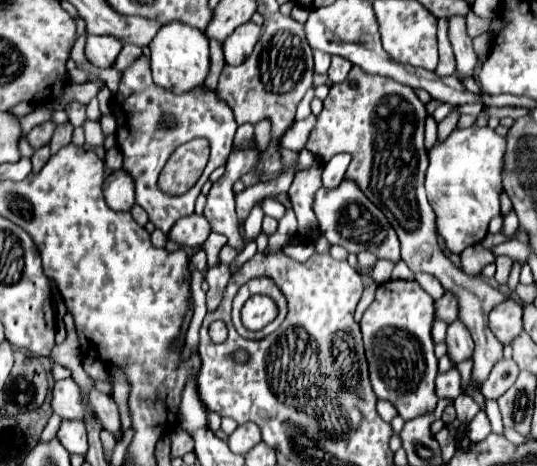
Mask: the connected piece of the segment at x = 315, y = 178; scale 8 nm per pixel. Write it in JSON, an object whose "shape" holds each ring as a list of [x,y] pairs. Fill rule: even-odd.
{"shape":[[[315,163],[307,169],[301,169],[295,179],[293,185],[289,187],[289,197],[293,201],[293,211],[299,219],[299,237],[301,239],[309,239],[307,237],[307,227],[313,225],[317,227],[315,221],[315,213],[313,213],[313,197],[317,193],[317,189],[321,187],[321,163]]]}

